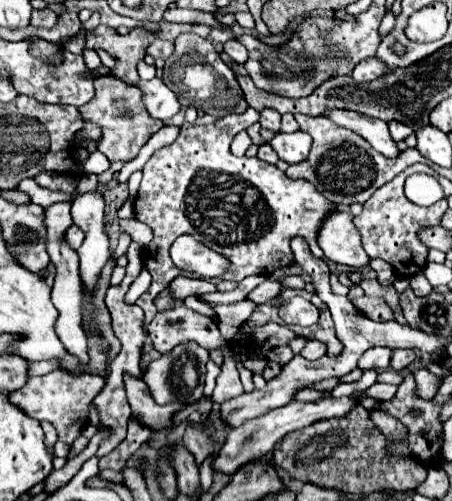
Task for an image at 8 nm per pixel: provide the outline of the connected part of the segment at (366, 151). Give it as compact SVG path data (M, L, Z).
M294 115L300 123L300 129L306 131L314 143L312 151L306 161L300 161L296 165L290 165L286 175L290 179L308 179L328 201L336 205L352 205L352 203L364 203L370 199L370 195L384 183L392 181L398 173L402 173L406 167L414 163L423 163L433 166L433 163L422 157L418 149L404 149L398 157L390 159L382 153L374 151L366 139L360 135L328 121L326 117L310 117L310 115Z

